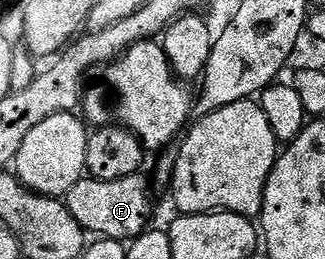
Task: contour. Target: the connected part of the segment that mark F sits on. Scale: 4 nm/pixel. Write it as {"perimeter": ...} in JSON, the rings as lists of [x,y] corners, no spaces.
{"perimeter":[[[146,174],[121,177],[121,181],[101,181],[84,177],[69,189],[65,202],[69,213],[83,227],[84,232],[95,237],[130,241],[148,230],[151,219],[151,191],[147,188]]]}

